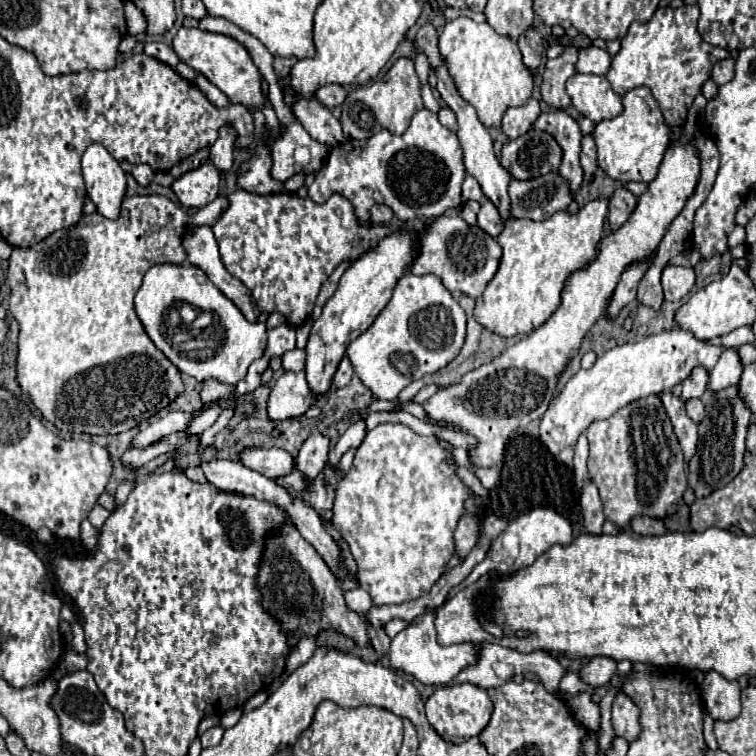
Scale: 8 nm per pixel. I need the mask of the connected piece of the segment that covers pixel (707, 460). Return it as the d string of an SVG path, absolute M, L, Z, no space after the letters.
M731 386L707 398L705 418L699 424L697 452L689 462L689 474L687 474L689 486L693 488L697 498L703 498L717 488L727 486L727 482L731 482L731 478L739 474L739 470L745 464L743 454L745 454L745 436L749 424L751 424L751 412L747 410L747 406L743 406L737 386Z

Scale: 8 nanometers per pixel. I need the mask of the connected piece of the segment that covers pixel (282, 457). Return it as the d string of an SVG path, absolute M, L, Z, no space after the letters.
M247 448L241 462L267 478L281 478L295 470L295 458L283 448Z

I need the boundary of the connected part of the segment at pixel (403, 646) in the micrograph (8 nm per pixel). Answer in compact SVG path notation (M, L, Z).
M421 614L419 618L415 618L409 624L409 628L399 632L391 640L391 646L389 646L389 660L395 670L409 674L419 682L431 684L431 686L449 684L455 678L455 674L459 674L459 670L463 670L463 666L471 662L471 658L475 658L475 644L457 644L457 646L437 644L431 614Z

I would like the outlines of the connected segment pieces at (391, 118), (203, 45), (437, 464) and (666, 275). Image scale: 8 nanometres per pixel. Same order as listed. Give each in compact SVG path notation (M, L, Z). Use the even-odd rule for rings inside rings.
M399 58L391 70L369 86L359 86L357 90L349 92L347 100L343 102L341 126L347 138L365 140L377 134L379 130L389 130L391 134L403 134L411 122L411 116L423 108L421 100L421 84L415 74L413 60Z
M183 26L173 38L173 50L179 56L179 60L189 64L195 72L207 76L209 82L213 82L219 90L223 90L233 102L241 102L247 108L263 108L265 96L261 92L261 74L253 64L249 52L237 40L223 34L211 34L199 28Z
M397 422L377 424L373 430L367 432L365 440L355 448L355 458L353 458L353 464L351 464L349 474L335 486L335 500L333 500L333 518L331 518L331 524L333 524L333 528L347 540L349 548L351 548L351 554L353 554L353 558L357 560L357 566L359 566L359 584L361 584L361 588L365 588L365 590L371 594L375 606L403 604L403 602L407 602L407 600L415 600L415 598L427 594L427 592L431 590L431 586L439 580L439 576L445 572L447 562L449 562L451 556L455 554L453 532L455 532L455 528L457 528L459 518L465 514L465 502L473 496L473 498L475 498L475 504L481 504L481 498L479 498L469 486L463 484L463 480L457 476L455 466L453 466L451 462L453 462L453 454L451 454L445 446L441 446L441 440L439 440L437 436L421 436L421 434L415 434L409 426L397 424Z
M667 266L661 276L663 292L667 302L681 302L695 284L695 272L693 268L683 266Z

